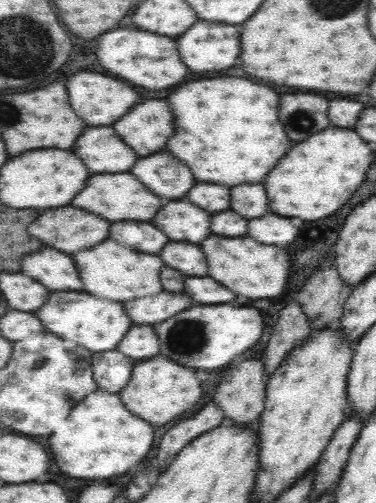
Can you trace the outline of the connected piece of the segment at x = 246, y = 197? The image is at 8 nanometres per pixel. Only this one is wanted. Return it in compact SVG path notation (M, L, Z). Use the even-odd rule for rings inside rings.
M238 185L230 189L230 209L246 219L262 217L268 213L266 193L260 185Z

